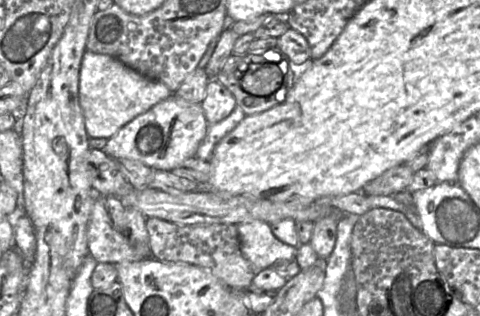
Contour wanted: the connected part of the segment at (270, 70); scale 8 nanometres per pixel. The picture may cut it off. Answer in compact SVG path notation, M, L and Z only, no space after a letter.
M257 63L244 73L241 87L251 95L269 96L281 86L282 81L283 73L276 63Z

